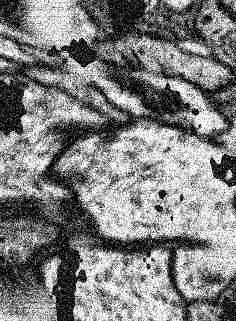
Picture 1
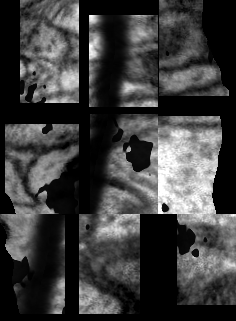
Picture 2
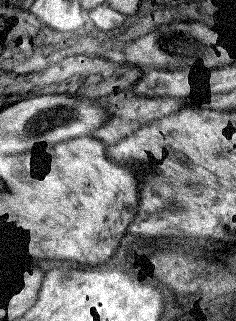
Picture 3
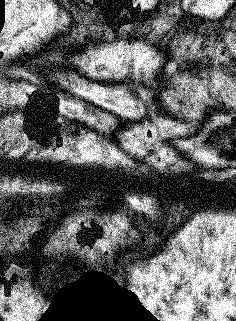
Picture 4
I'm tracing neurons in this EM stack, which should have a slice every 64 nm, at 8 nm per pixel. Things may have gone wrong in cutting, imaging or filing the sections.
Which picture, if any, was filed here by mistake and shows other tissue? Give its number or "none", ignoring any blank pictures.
none

